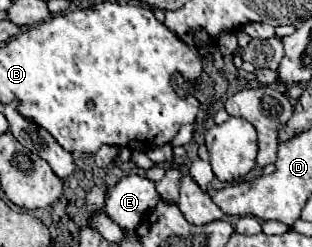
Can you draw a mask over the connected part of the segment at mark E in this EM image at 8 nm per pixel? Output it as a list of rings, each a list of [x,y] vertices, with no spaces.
[[[130,174],[108,190],[104,212],[124,230],[136,230],[138,224],[154,210],[158,192],[146,176]]]

